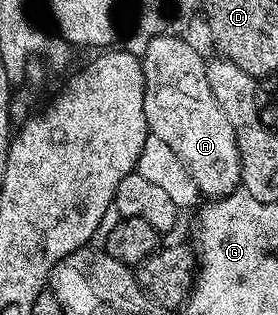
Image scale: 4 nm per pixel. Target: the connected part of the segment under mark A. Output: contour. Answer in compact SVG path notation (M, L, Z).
M173 32L163 33L151 40L141 58L145 77L143 112L150 135L164 140L171 147L171 152L175 152L175 156L183 160L206 199L216 200L238 189L241 180L241 153L237 147L237 137L231 128L231 120L227 120L223 108L219 108L219 100L215 100L215 92L211 92L211 84L207 84L206 65L206 59L201 59L200 52L191 43L176 38Z

